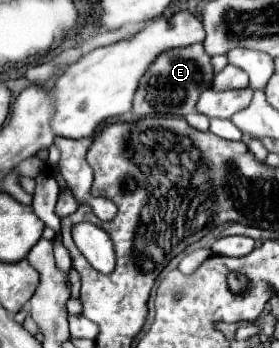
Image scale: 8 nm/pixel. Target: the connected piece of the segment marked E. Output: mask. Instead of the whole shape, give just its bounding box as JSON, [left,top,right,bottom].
[131,45,213,115]

